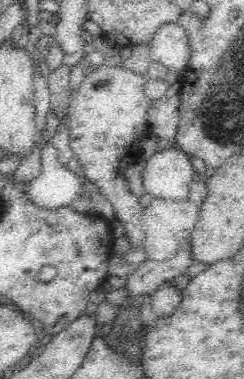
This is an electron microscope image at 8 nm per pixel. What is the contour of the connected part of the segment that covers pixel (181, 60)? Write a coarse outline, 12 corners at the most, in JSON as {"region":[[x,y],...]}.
{"region":[[164,23],[149,42],[150,58],[178,79],[190,51],[182,25]]}

